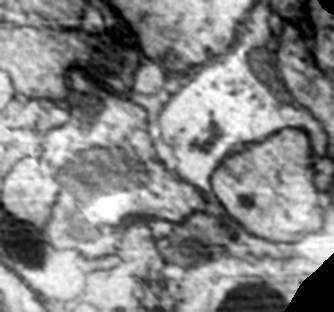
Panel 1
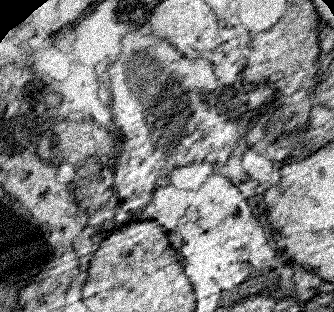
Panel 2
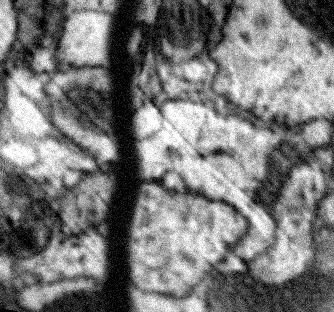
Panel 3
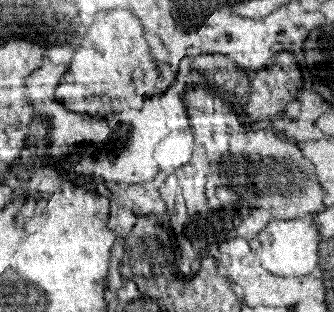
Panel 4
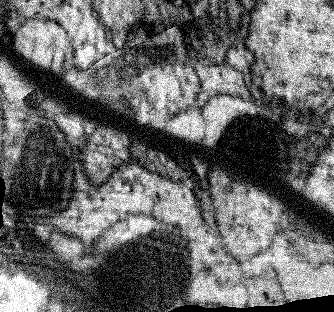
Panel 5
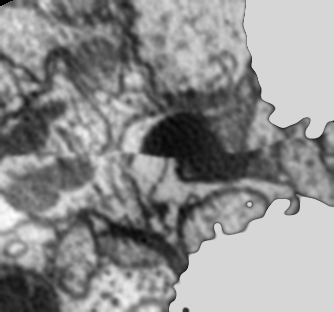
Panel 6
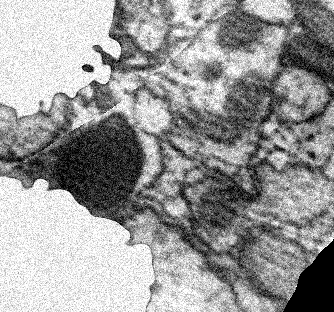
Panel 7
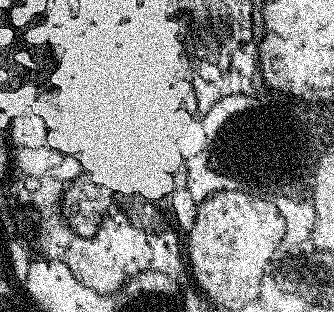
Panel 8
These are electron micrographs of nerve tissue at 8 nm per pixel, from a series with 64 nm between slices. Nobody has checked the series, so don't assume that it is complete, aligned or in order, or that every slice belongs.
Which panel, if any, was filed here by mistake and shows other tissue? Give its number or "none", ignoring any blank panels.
none

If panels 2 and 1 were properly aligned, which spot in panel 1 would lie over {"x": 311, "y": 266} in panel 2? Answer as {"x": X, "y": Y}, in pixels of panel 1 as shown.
{"x": 242, "y": 16}

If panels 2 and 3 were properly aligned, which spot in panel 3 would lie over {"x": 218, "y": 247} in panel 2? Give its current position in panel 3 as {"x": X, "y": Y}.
{"x": 217, "y": 159}

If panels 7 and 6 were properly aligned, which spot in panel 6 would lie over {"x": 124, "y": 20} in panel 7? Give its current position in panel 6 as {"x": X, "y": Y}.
{"x": 91, "y": 266}

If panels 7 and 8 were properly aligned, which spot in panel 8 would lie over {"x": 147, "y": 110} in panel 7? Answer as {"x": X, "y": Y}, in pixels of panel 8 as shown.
{"x": 188, "y": 149}

